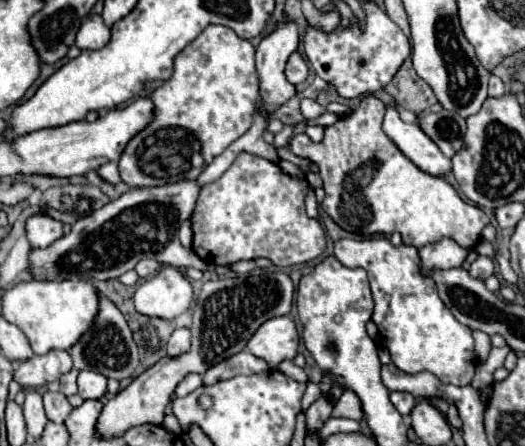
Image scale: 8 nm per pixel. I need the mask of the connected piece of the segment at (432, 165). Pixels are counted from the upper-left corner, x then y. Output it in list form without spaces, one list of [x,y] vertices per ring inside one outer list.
[[[387,105],[383,131],[401,149],[401,153],[409,157],[425,173],[445,175],[451,169],[451,159],[447,159],[441,153],[441,149],[423,133],[423,129],[419,129],[417,121],[401,121],[395,105]]]

